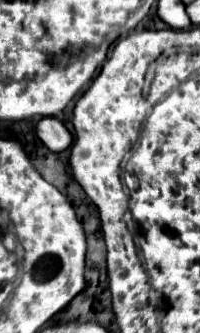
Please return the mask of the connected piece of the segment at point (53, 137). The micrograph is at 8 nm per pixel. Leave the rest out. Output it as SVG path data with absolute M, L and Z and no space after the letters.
M43 117L37 123L37 135L45 143L45 147L49 147L55 153L65 151L73 141L73 137L71 137L69 129L65 127L65 123L57 117Z

